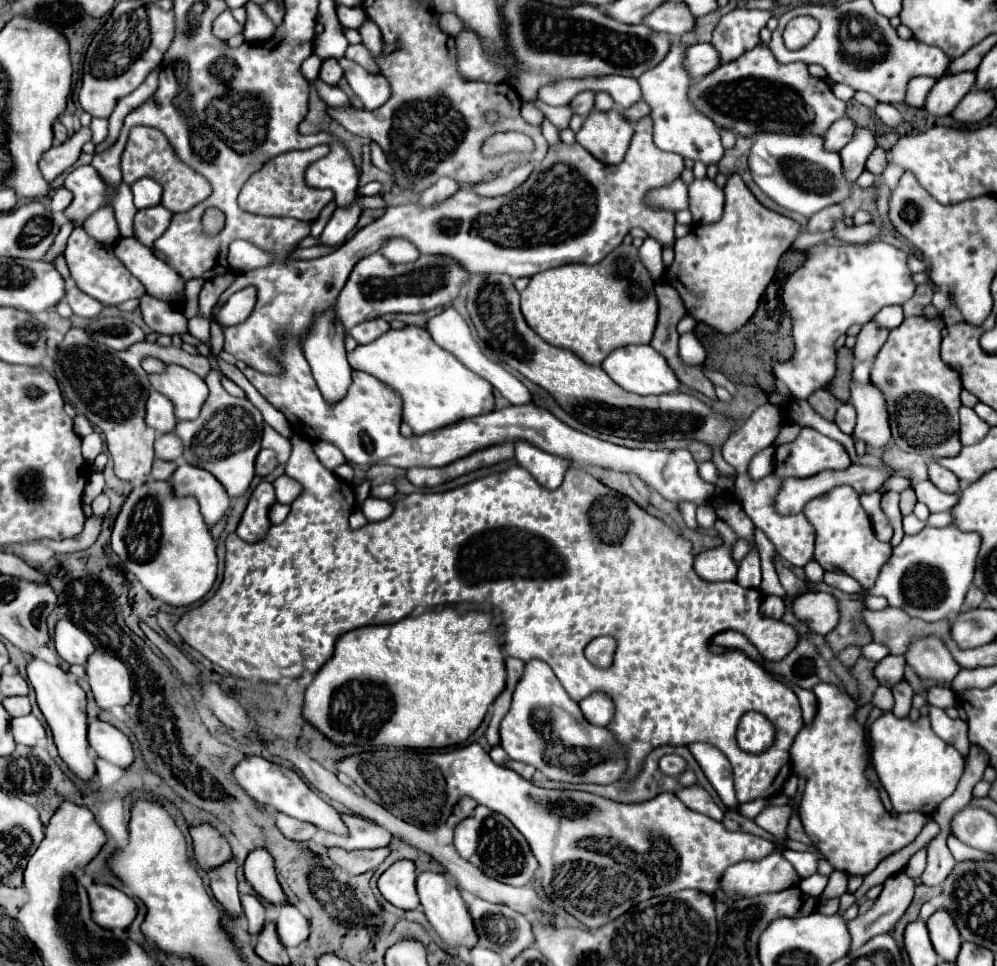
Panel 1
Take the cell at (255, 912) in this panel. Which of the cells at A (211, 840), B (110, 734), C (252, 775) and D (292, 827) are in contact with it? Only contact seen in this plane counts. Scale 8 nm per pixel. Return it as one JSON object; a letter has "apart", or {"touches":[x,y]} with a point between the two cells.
{"A":"apart","B":"apart","C":"apart","D":"apart"}

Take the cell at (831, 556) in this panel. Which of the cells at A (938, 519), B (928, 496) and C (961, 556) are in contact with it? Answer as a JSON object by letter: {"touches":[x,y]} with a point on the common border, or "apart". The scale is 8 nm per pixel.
{"A":"apart","B":"apart","C":{"touches":[880,570]}}

